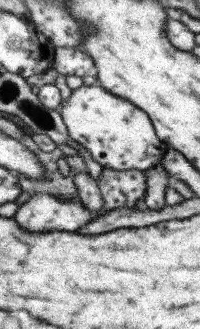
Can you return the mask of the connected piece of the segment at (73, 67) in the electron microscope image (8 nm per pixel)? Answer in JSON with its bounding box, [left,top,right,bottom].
[53,48,95,76]

